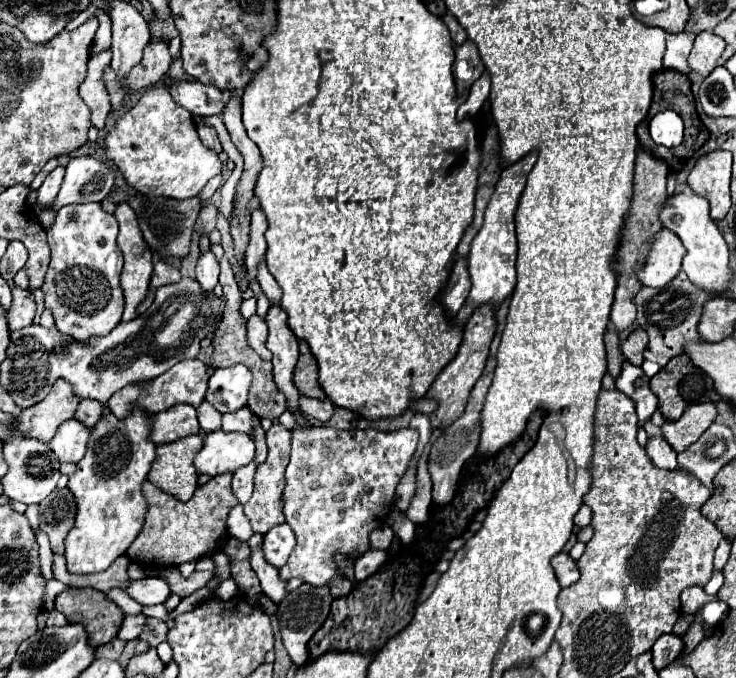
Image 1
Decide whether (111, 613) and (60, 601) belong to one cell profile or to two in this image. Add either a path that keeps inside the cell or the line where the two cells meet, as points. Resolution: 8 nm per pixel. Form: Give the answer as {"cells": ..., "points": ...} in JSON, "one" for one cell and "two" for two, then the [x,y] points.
{"cells":"one","points":[[86,607]]}

